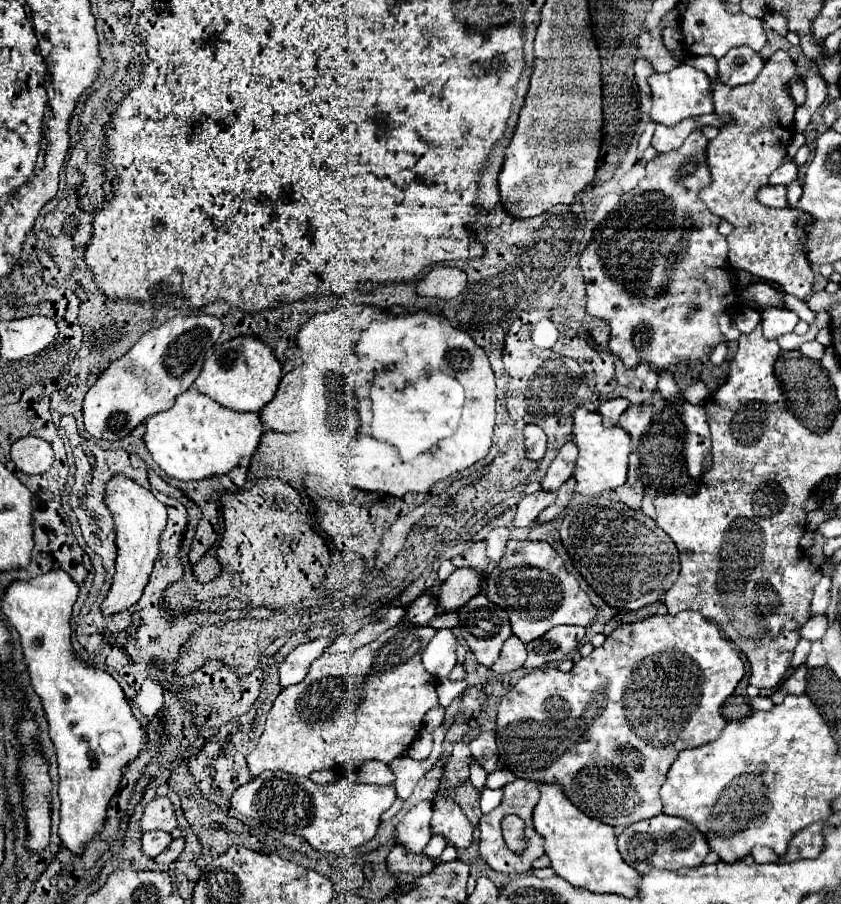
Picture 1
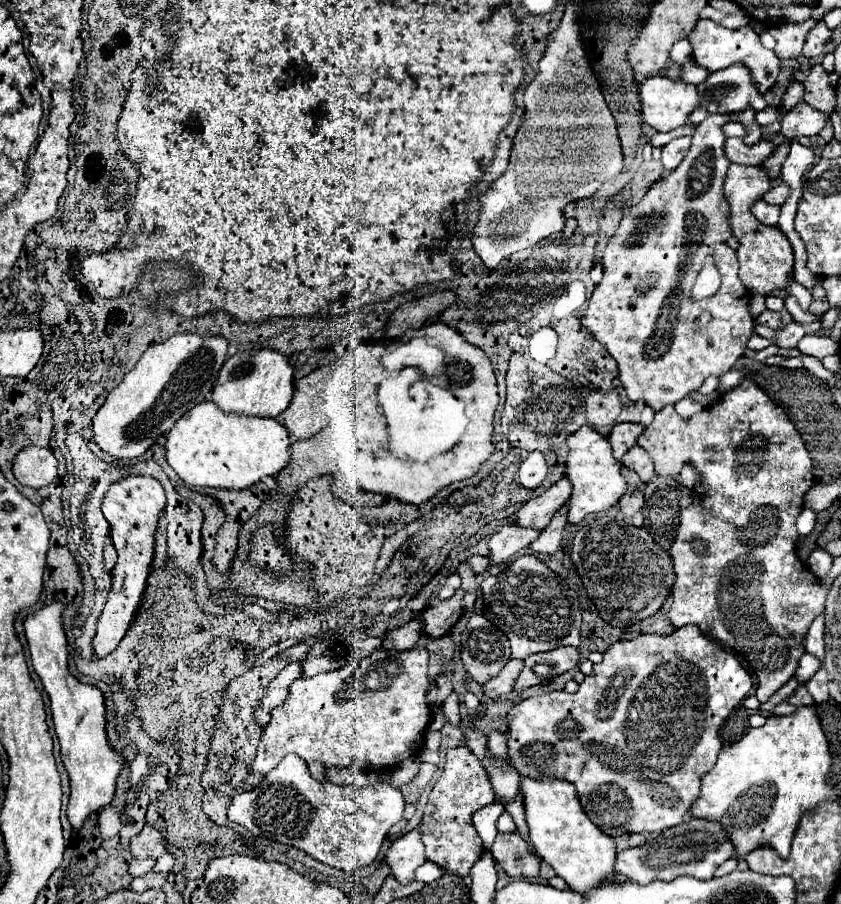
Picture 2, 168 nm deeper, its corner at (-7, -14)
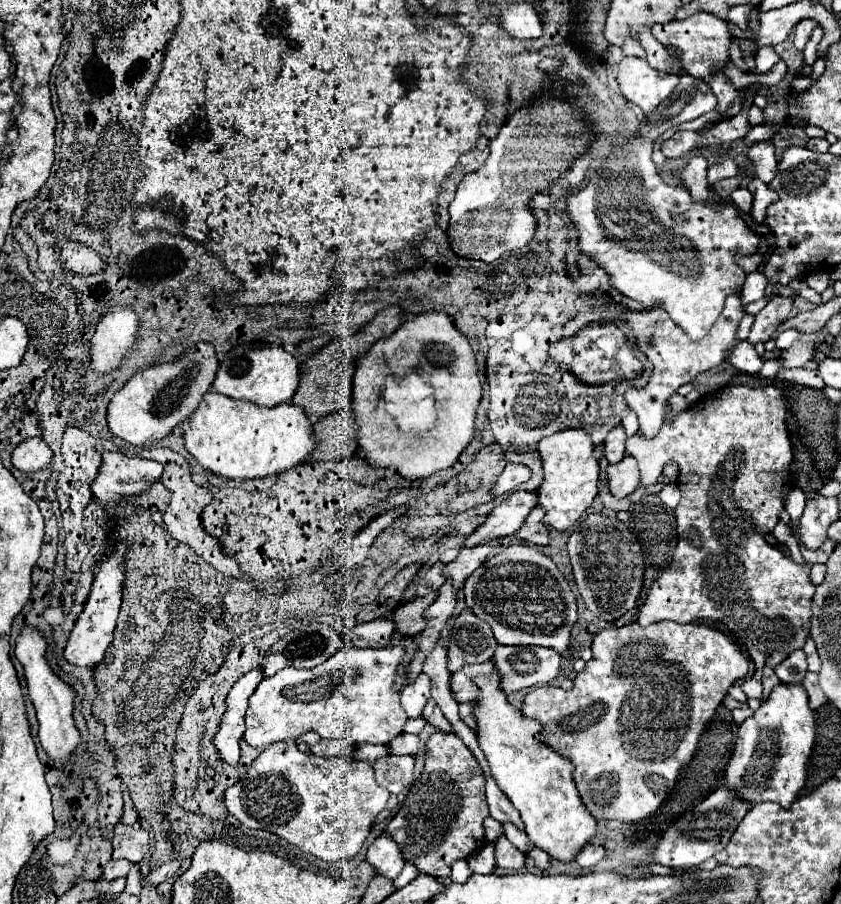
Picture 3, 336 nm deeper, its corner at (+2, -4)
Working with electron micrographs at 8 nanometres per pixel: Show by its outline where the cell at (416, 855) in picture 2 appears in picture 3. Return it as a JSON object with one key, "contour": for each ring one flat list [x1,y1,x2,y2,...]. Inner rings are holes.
{"contour":[[386,834,376,838,370,844,370,848,366,852,366,862,372,864,378,874,382,874,384,878,390,878,390,880,394,880,402,872,402,866,404,866,402,852,398,850,396,842,392,838,388,838]]}

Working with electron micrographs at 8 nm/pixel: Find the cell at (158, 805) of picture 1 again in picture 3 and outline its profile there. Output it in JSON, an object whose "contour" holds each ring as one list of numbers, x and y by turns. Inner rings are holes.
{"contour":[[122,822,116,824,114,828,114,838,112,838,112,858,114,860,130,860,130,862,140,862,144,854,148,852,148,832,136,826,126,826]]}

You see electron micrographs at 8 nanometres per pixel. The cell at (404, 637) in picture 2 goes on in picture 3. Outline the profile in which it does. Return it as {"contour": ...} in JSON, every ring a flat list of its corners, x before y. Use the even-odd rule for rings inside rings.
{"contour":[[376,618,366,624,356,624,352,630,344,634,346,646,354,648,384,648,388,646,394,634,394,620]]}

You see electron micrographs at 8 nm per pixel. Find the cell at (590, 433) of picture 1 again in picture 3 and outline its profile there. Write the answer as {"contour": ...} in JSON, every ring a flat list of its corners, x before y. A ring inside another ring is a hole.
{"contour":[[574,428,542,438,538,442,538,452,542,454,544,468,544,480,538,486,538,506,546,510,542,522,548,528,564,532,576,524,598,494,598,460,594,458,594,446,588,432]]}

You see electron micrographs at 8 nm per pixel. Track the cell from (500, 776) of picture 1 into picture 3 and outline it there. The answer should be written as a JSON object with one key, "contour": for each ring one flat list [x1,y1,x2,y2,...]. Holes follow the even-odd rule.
{"contour":[[534,848,534,850,528,852,528,856,534,860,534,864,536,864,538,870,548,872,548,868,550,868,550,856,548,856,544,850,540,850,540,848,536,850,536,848]]}

